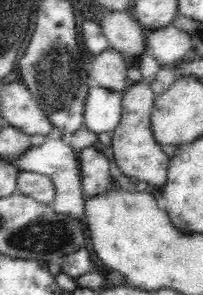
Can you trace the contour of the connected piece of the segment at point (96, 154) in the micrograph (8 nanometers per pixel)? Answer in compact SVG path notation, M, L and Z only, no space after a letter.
M94 146L77 151L79 166L81 166L81 185L83 198L86 200L101 195L111 185L109 159Z

